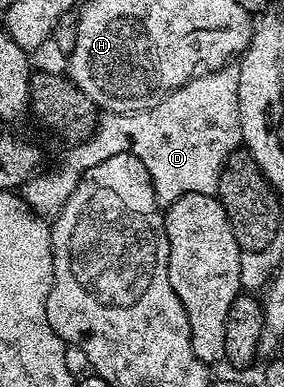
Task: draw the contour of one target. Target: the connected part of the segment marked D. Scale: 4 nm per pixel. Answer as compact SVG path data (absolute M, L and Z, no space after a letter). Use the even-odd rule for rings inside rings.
M228 65L217 71L209 71L205 75L196 75L188 83L166 95L157 105L144 111L132 111L130 115L104 114L98 120L98 127L92 135L83 143L74 144L70 148L71 152L60 161L59 167L53 168L52 171L44 170L42 173L37 173L28 183L24 183L21 197L40 219L54 220L78 185L79 178L88 169L126 151L136 155L145 165L155 190L155 200L161 205L169 205L185 193L215 195L219 190L219 174L225 161L233 152L240 150L242 141L243 134L239 120L239 69L238 66Z

